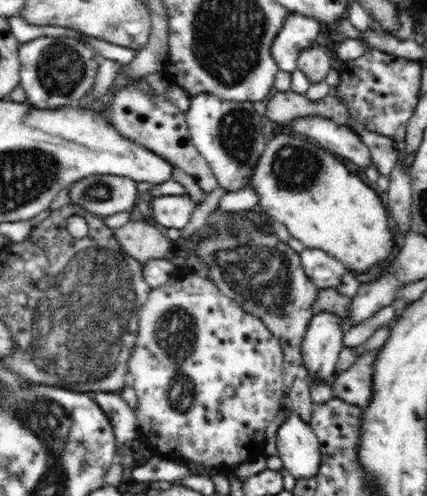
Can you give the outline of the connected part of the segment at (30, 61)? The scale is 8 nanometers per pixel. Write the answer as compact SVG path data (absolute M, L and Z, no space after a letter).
M40 37L19 46L19 85L25 90L26 101L34 108L50 109L75 106L86 95L97 77L98 56L78 38Z

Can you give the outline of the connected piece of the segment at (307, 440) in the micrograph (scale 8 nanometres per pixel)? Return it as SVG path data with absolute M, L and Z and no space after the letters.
M296 411L289 412L286 421L278 428L277 455L296 480L313 477L320 466L320 441Z

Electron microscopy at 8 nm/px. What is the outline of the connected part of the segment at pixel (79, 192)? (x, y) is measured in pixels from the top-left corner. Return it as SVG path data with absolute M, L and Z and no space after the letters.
M93 174L68 187L68 202L105 219L134 208L137 183L127 176Z

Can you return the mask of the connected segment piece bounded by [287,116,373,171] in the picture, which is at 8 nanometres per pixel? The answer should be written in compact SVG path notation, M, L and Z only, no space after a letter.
M304 116L296 118L287 125L296 136L313 140L319 146L338 155L339 158L350 160L360 170L373 165L370 150L360 137L349 127L340 126L323 116Z

